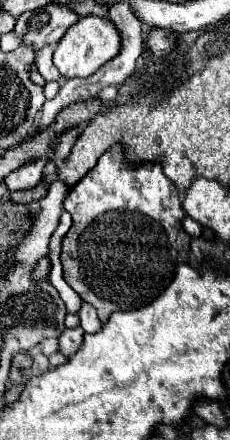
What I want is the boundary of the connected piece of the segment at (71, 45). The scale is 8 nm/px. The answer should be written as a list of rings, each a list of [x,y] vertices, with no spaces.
[[[84,16],[76,24],[72,24],[58,42],[58,48],[54,52],[54,64],[64,78],[88,76],[96,72],[102,64],[112,60],[112,56],[116,56],[118,50],[120,50],[120,34],[114,28],[114,24],[106,18]]]

